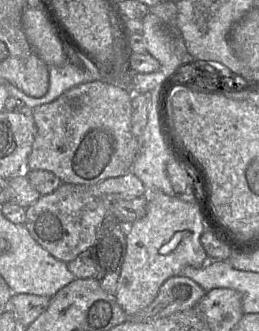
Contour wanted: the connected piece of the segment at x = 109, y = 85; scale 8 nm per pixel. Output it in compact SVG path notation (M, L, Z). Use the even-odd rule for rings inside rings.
M90 81L79 84L59 96L56 100L31 109L36 125L36 136L26 162L26 170L52 172L63 183L94 185L112 177L131 171L139 151L139 140L132 132L131 93L111 81Z

